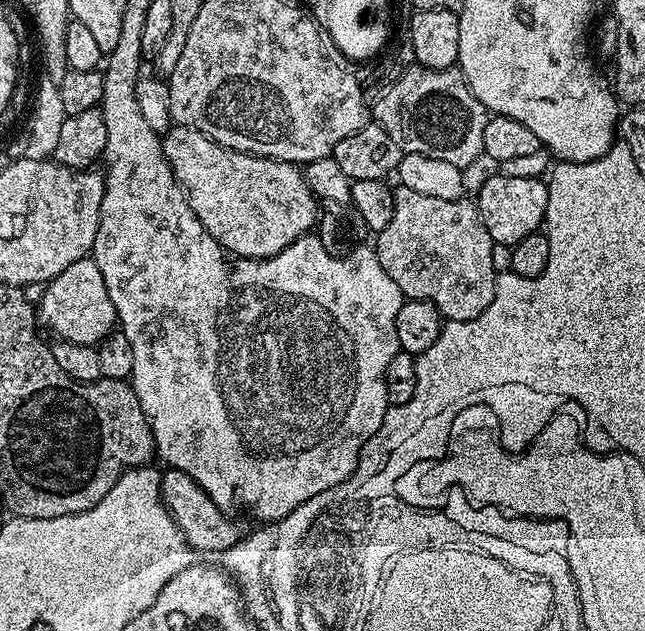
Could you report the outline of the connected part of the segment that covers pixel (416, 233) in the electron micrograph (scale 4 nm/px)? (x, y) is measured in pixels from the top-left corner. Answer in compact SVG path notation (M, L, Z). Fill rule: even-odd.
M397 187L394 192L394 216L386 230L375 237L374 247L382 270L398 282L398 290L409 300L428 300L439 310L445 321L473 320L492 304L498 274L494 270L492 239L482 226L475 199L447 200L429 198L409 188Z

